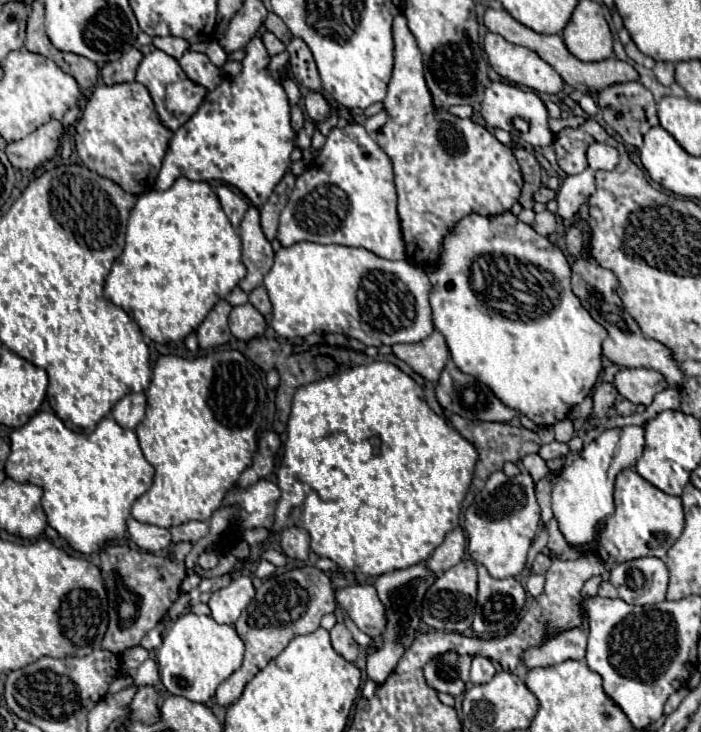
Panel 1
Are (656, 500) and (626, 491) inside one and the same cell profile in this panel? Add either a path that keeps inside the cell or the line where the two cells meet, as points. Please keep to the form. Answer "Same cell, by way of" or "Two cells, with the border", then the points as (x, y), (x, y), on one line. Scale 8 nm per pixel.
Same cell, by way of (641, 496)

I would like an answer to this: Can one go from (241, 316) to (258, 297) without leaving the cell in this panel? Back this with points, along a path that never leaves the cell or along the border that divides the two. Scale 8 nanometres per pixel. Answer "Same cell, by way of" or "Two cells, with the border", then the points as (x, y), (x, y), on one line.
Two cells, with the border (249, 302), (263, 316), (267, 318)

